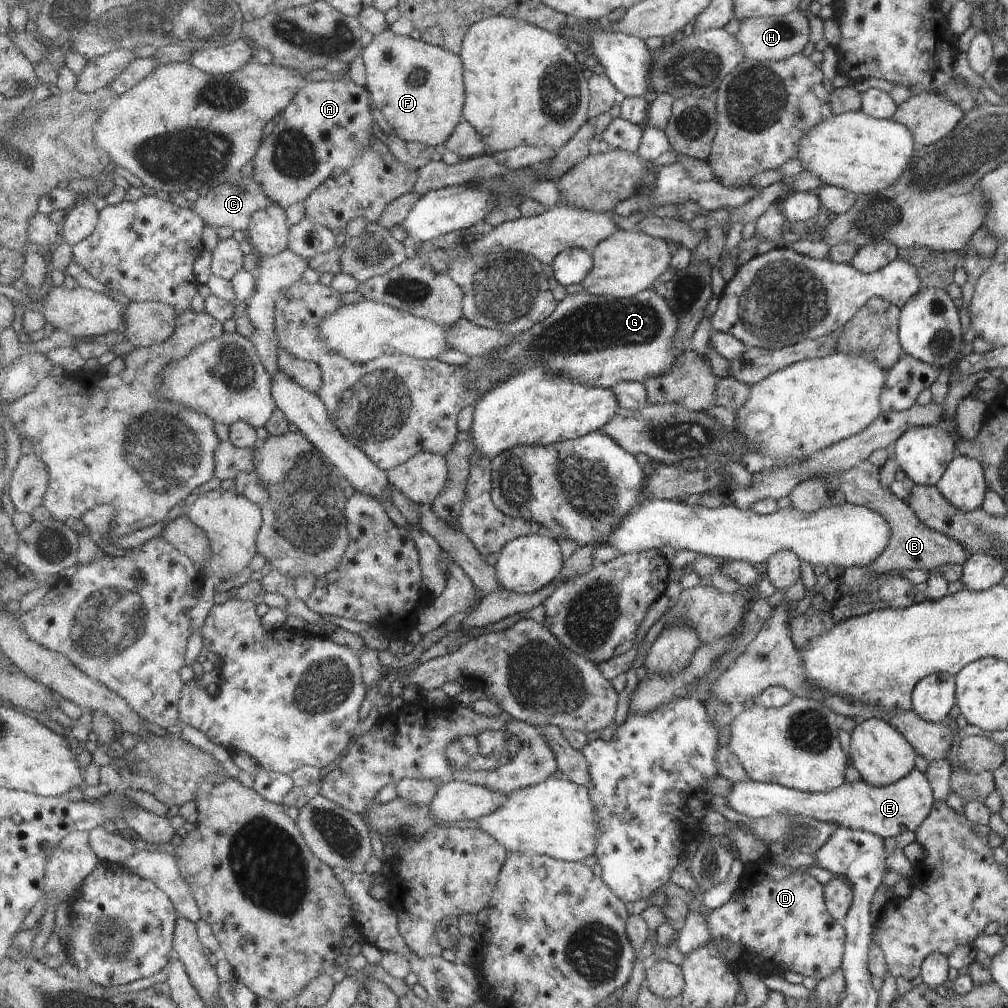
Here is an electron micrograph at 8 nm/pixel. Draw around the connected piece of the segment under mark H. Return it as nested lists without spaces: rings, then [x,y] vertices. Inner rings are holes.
[[[794,11],[777,17],[743,18],[739,22],[735,38],[743,50],[744,59],[779,61],[802,52],[809,41],[808,31],[805,15]]]

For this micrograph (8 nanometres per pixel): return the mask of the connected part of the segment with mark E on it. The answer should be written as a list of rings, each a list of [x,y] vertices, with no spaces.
[[[916,769],[909,772],[908,776],[901,778],[898,782],[885,787],[873,787],[858,780],[854,783],[845,782],[842,786],[827,793],[803,793],[776,783],[748,779],[743,780],[743,782],[732,783],[731,792],[725,796],[724,800],[736,814],[744,815],[749,819],[761,819],[781,814],[800,815],[825,823],[834,823],[837,827],[844,827],[845,829],[861,830],[876,835],[882,840],[897,837],[903,831],[915,833],[921,822],[929,815],[934,802],[932,791],[924,774]]]

